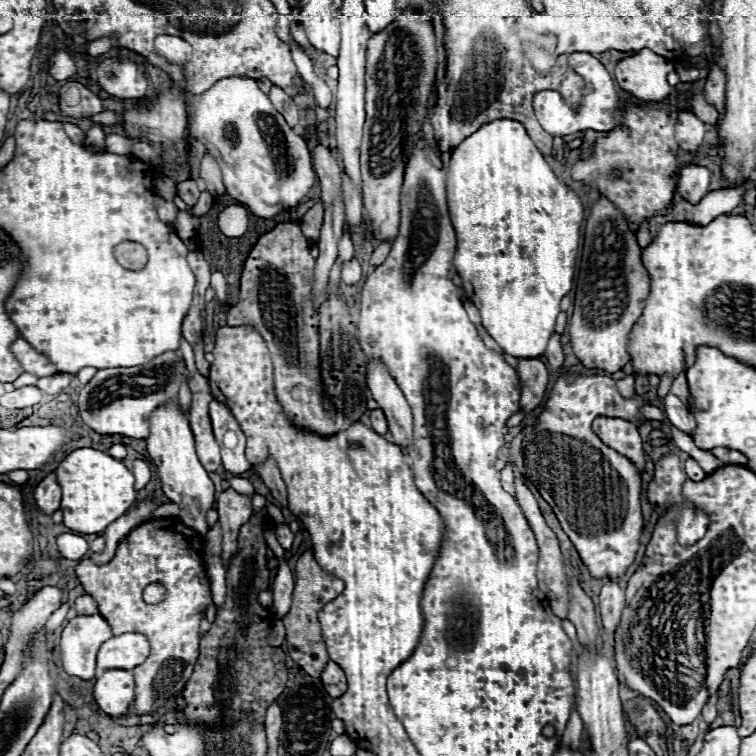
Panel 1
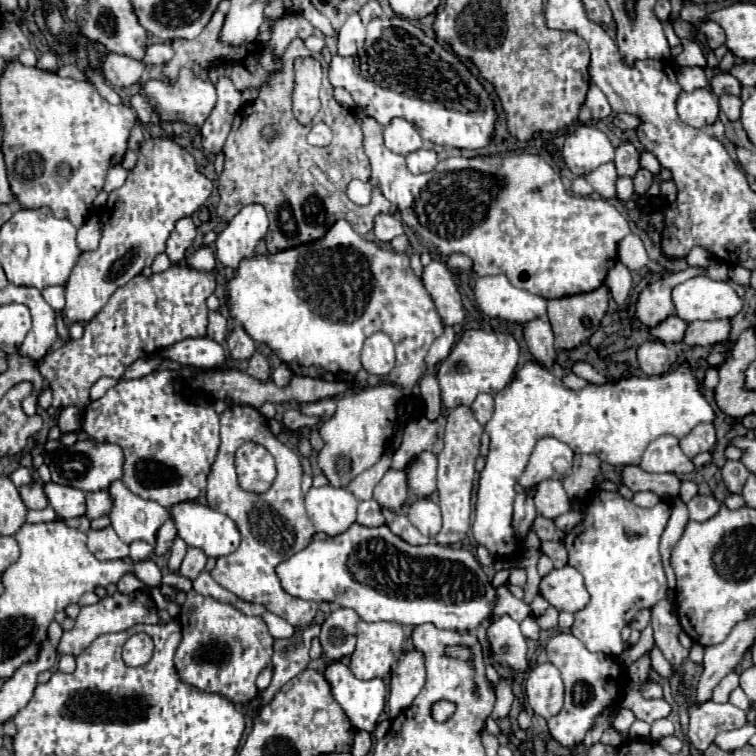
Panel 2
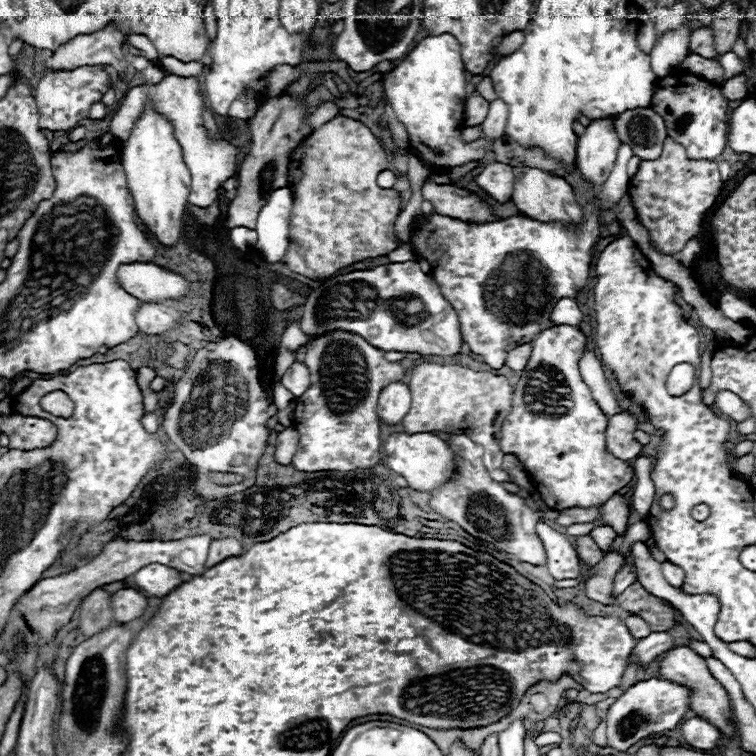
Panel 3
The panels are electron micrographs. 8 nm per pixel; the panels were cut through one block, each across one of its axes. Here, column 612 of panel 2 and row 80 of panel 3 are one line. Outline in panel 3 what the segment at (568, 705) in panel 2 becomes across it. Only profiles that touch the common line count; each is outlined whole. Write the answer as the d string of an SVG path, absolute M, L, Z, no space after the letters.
M676 70L674 74L658 80L652 96L652 108L664 118L668 136L674 142L682 144L692 160L716 160L722 154L732 110L730 102L722 96L718 84L702 80L690 72Z

